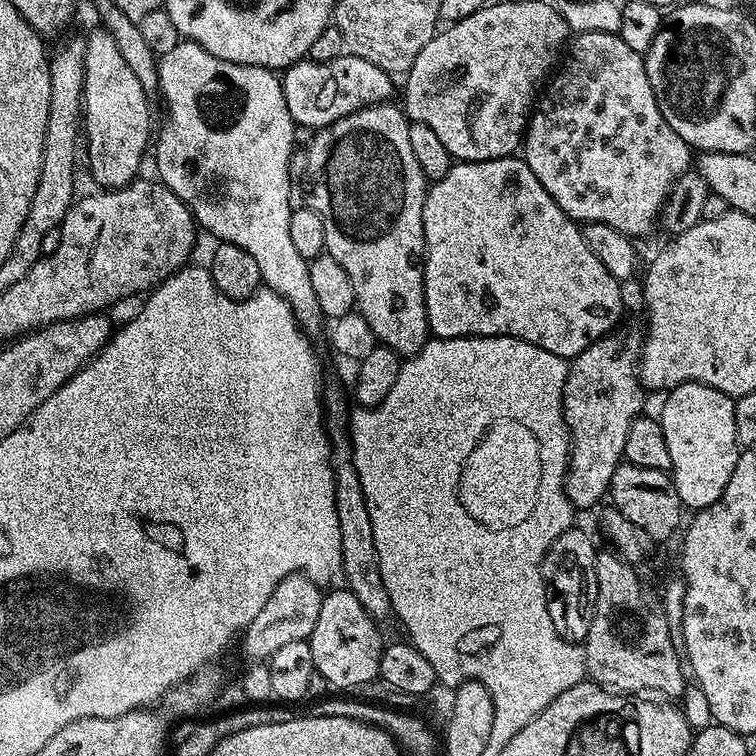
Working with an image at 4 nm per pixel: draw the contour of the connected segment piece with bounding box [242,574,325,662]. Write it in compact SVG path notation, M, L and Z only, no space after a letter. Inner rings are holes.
M303 574L288 576L270 594L266 606L243 629L242 641L244 640L244 652L256 662L267 661L268 657L278 651L289 642L302 642L311 636L314 626L318 623L318 610L322 610L322 602L325 593L321 585L315 584Z

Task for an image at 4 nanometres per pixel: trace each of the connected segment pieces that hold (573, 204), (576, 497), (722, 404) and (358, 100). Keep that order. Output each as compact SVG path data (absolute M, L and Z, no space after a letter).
M581 32L571 41L562 63L555 69L551 79L547 81L546 87L535 105L522 141L522 159L528 163L530 170L534 170L534 178L538 182L542 182L546 194L550 194L550 198L554 198L554 202L571 220L584 224L614 226L614 230L626 234L629 238L637 238L636 236L646 235L655 220L657 223L658 217L664 211L664 204L672 193L672 187L676 185L677 178L689 171L694 160L694 152L685 140L678 138L678 134L674 134L674 130L668 125L666 118L662 118L662 110L658 110L656 95L650 86L650 78L646 78L643 55L630 50L630 46L626 46L626 42L622 42L620 35L615 32Z
M625 323L598 338L582 354L571 357L568 377L564 383L564 421L570 433L570 455L568 475L564 478L564 493L570 498L573 509L592 508L600 499L609 495L614 478L614 470L624 460L626 434L636 417L645 411L644 395L638 375L640 349L644 346L645 329L636 324Z
M691 382L680 384L665 396L668 397L665 398L660 412L658 411L658 419L662 426L662 434L666 434L666 447L670 450L672 485L678 490L678 498L685 509L708 508L718 502L718 498L722 498L726 482L730 482L730 474L734 474L734 466L742 451L734 430L735 399L717 388Z
M345 54L326 62L307 58L300 60L283 69L280 85L282 94L286 96L286 110L290 110L293 122L302 127L319 130L329 128L342 117L358 110L391 101L392 80L393 77L374 62L366 62L366 58Z

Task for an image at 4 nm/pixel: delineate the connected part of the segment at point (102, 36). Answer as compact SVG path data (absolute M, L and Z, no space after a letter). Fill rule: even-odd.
M96 26L93 27L92 33L87 33L84 45L86 46L86 66L84 67L84 102L82 105L82 136L86 141L88 140L88 172L92 175L92 180L104 190L111 190L113 188L125 188L127 184L131 184L133 180L137 179L140 168L140 163L144 160L144 151L149 151L150 141L154 136L154 128L152 132L152 112L148 109L148 100L150 100L149 93L142 90L142 86L138 82L138 78L130 71L130 66L126 66L126 62L122 59L122 54L118 51L118 46L114 42L114 38L104 28Z

